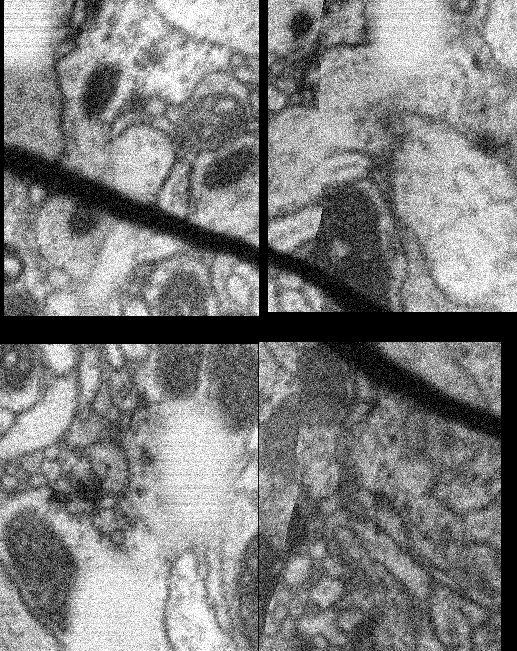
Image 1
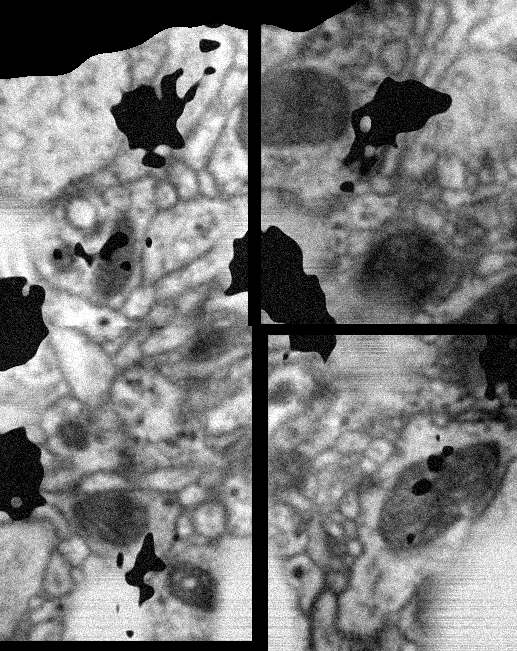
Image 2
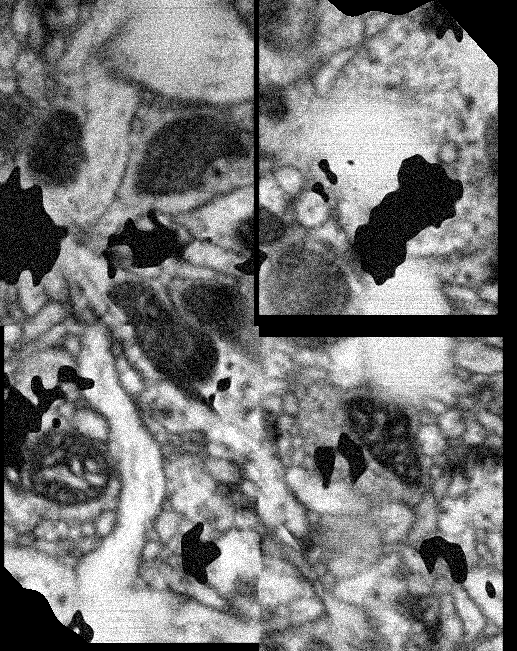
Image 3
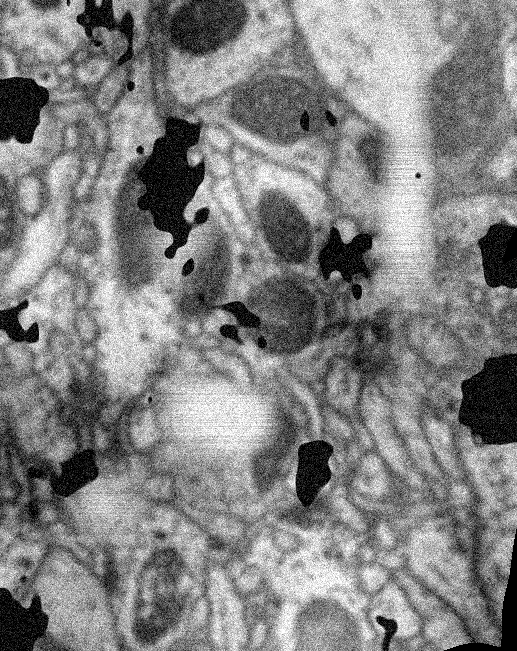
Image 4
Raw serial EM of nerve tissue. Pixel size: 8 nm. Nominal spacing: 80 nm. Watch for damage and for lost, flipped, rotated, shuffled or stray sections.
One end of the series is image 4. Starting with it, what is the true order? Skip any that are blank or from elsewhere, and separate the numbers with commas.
4, 3, 1, 2

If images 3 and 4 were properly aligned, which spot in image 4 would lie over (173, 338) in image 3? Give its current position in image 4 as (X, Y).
(142, 232)

